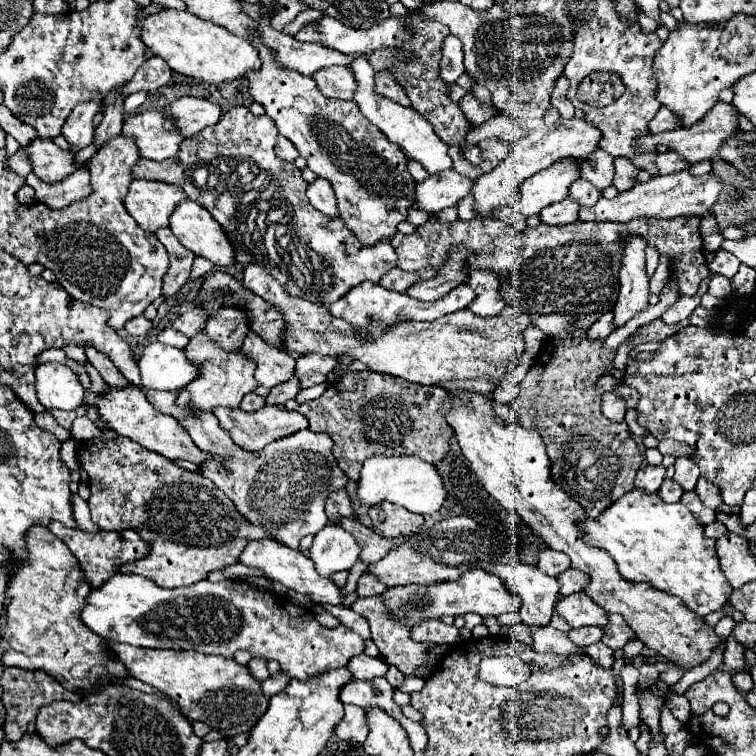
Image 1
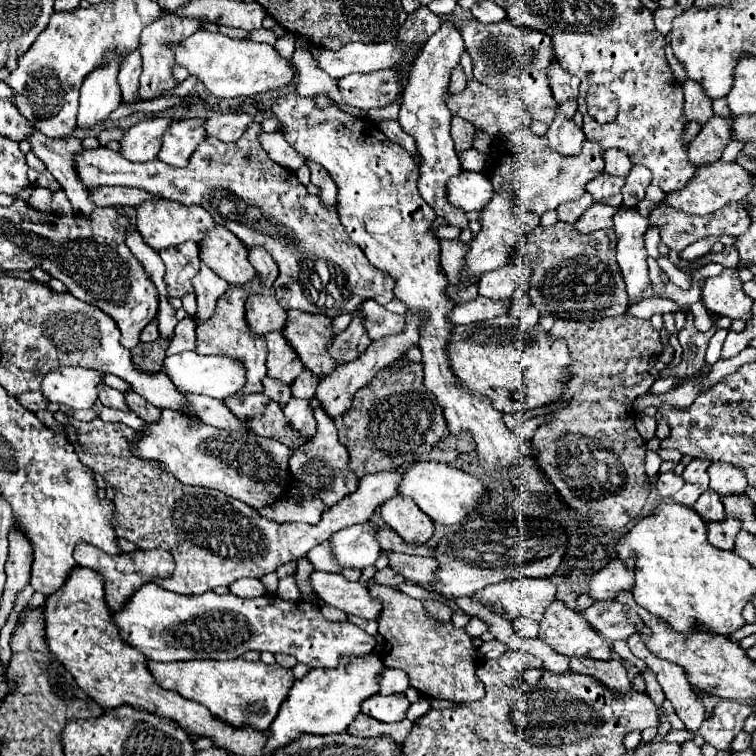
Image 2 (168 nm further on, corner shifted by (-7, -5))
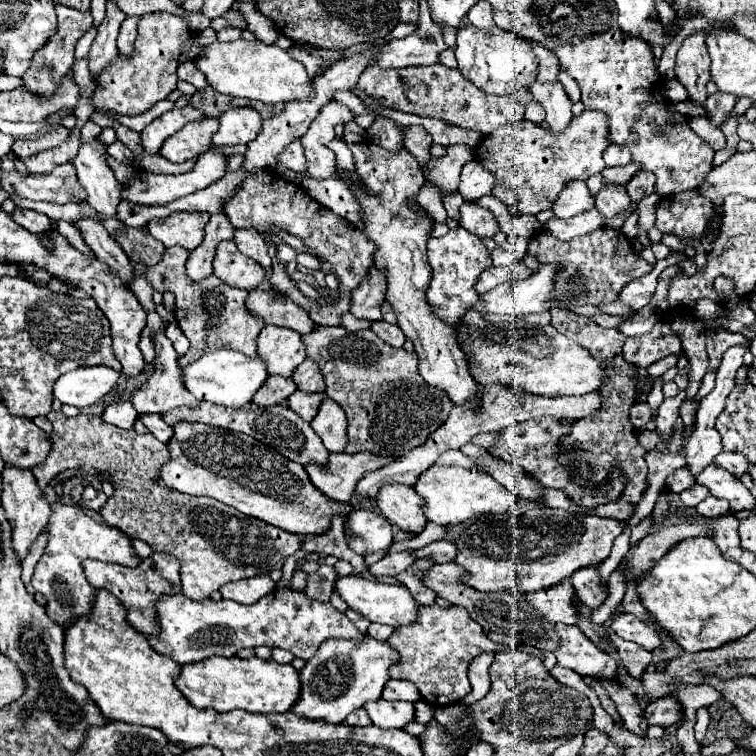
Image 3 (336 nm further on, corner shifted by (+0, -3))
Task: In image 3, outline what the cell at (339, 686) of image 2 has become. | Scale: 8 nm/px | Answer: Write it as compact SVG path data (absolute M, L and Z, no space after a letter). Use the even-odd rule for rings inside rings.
M369 635L359 643L345 639L329 639L321 643L317 655L307 661L307 665L299 671L301 679L301 695L291 707L295 715L305 719L317 719L327 723L343 723L345 717L363 707L367 701L377 701L385 683L389 681L387 669L397 661L397 653L389 647L389 643L375 641Z

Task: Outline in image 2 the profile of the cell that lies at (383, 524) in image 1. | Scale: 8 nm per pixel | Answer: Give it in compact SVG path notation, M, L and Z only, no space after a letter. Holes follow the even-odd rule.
M392 497L382 507L382 519L390 529L394 529L406 543L422 545L434 533L434 521L420 511L420 507L408 497Z

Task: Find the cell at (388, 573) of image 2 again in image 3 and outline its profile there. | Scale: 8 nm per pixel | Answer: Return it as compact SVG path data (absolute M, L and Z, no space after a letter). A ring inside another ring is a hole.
M401 551L401 553L391 553L385 555L383 559L379 559L375 565L369 567L369 573L373 577L381 577L381 575L399 575L403 573L407 567L413 565L413 557L409 555L409 551Z

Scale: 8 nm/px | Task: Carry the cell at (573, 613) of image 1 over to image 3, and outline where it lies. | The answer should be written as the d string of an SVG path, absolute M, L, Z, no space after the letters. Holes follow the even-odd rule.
M619 613L619 615L613 615L615 619L611 621L611 629L627 639L627 641L633 641L637 645L641 645L643 649L647 651L653 651L655 647L661 645L661 639L657 635L657 631L653 631L653 627L649 627L647 623L639 621L635 615L631 613Z

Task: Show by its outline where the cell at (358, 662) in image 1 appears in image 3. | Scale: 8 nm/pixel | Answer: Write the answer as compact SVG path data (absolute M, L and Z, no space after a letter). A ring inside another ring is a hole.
M389 679L389 683L383 689L383 699L387 699L387 701L401 699L401 701L415 703L421 699L421 695L419 695L417 687L413 687L413 683L409 683L405 679Z

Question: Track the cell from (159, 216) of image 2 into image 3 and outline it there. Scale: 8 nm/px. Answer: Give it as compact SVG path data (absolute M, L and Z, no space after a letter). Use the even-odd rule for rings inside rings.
M177 211L169 217L151 219L149 223L143 225L143 231L159 239L165 247L181 245L191 251L201 243L207 221L209 221L209 213Z

